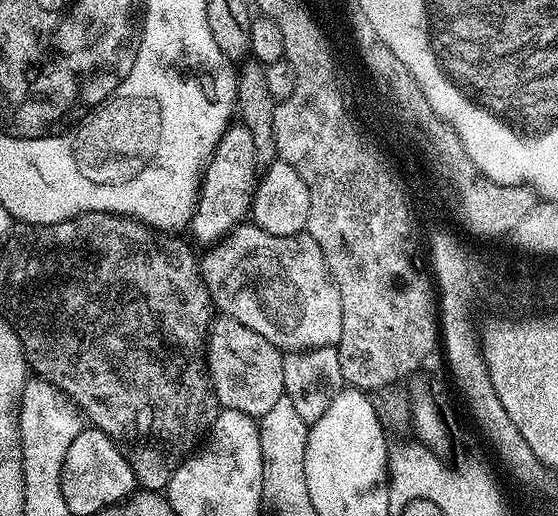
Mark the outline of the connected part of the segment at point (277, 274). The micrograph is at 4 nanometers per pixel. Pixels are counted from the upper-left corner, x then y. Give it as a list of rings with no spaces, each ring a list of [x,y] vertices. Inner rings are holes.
[[[248,221],[236,227],[216,243],[211,244],[205,251],[208,252],[200,259],[200,272],[217,312],[228,315],[234,321],[246,325],[246,329],[254,329],[254,333],[266,337],[266,341],[270,341],[270,345],[274,345],[282,353],[316,352],[320,348],[336,347],[339,344],[342,337],[342,297],[338,297],[338,289],[328,272],[326,257],[322,257],[322,249],[318,249],[318,241],[314,241],[314,237],[310,237],[307,233],[299,235],[266,233],[261,227],[256,226],[255,222]]]

